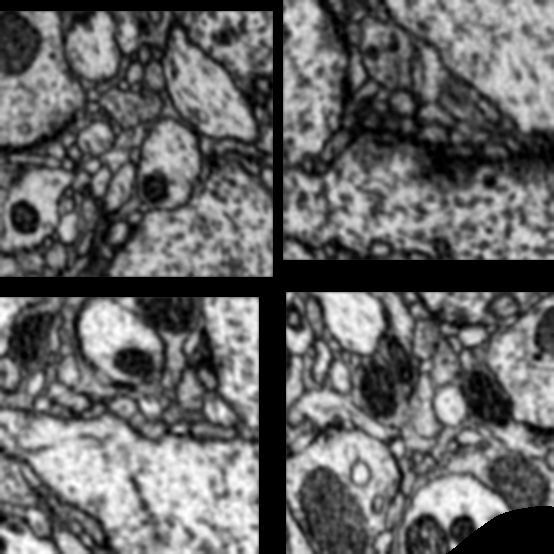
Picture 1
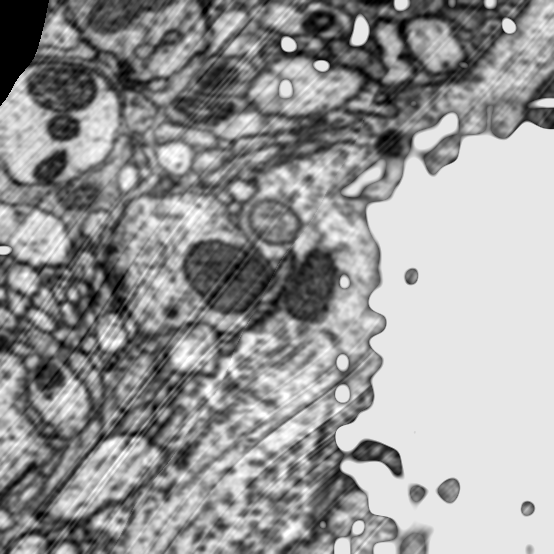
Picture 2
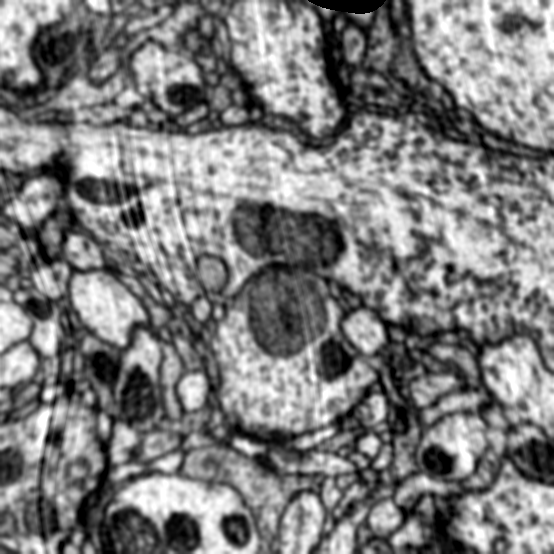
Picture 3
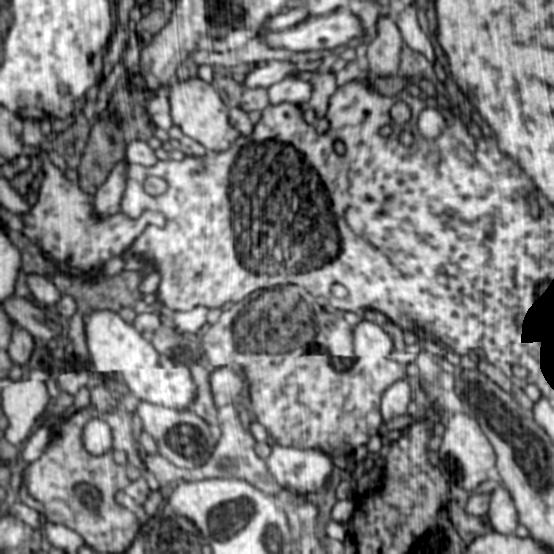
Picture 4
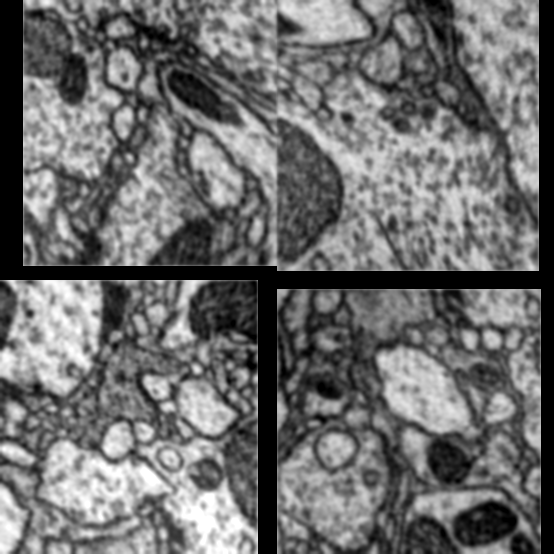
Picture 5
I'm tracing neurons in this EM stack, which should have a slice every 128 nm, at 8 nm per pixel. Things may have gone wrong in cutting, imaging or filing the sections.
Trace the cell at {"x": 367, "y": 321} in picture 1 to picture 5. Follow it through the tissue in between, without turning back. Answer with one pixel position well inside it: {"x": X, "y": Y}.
{"x": 421, "y": 392}

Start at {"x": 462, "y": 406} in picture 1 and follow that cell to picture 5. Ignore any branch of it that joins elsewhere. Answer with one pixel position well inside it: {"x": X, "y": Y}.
{"x": 501, "y": 409}

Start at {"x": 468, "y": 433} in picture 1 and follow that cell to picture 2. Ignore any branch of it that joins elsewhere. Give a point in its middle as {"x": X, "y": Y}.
{"x": 128, "y": 178}

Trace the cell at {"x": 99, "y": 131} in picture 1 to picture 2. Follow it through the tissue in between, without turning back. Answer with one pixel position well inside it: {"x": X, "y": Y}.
{"x": 110, "y": 335}

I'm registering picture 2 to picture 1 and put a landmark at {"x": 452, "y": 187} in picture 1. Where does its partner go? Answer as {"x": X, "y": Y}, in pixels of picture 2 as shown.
{"x": 327, "y": 430}

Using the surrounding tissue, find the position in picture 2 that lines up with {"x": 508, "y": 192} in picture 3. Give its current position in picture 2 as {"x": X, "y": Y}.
{"x": 287, "y": 476}

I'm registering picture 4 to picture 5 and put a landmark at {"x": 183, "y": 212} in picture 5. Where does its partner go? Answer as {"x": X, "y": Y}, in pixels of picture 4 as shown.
{"x": 436, "y": 489}

